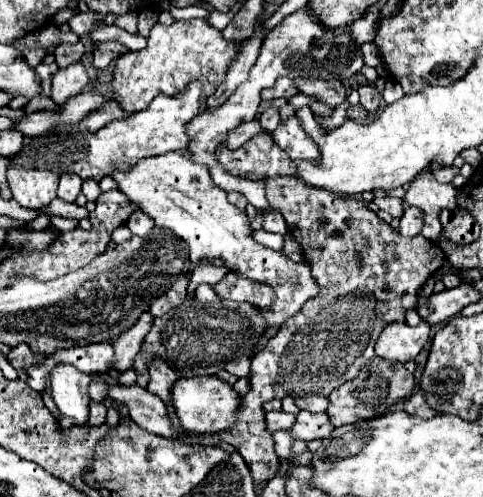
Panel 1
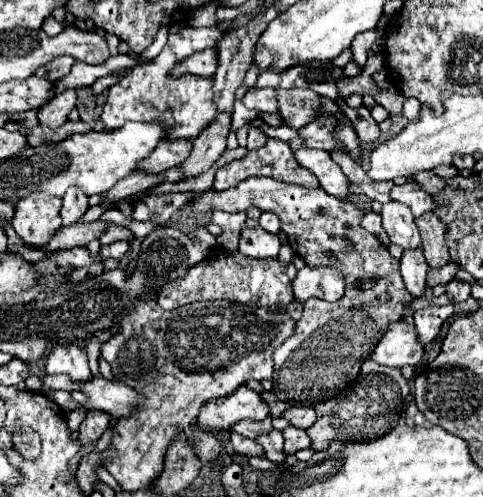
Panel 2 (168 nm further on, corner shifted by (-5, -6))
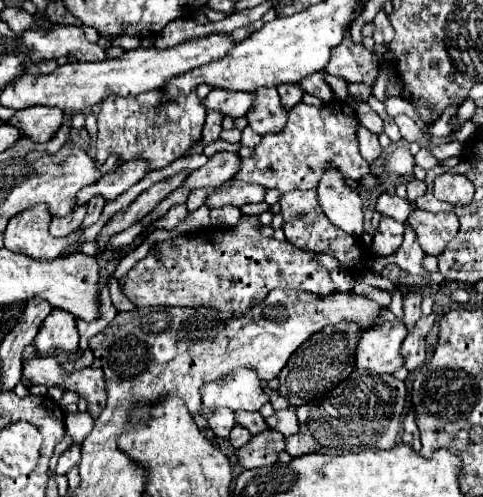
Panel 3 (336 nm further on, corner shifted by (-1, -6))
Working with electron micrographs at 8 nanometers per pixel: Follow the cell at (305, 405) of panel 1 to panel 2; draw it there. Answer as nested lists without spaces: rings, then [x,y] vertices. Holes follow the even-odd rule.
[[[288,408],[282,416],[288,418],[290,424],[294,424],[298,428],[310,428],[316,422],[314,408]]]

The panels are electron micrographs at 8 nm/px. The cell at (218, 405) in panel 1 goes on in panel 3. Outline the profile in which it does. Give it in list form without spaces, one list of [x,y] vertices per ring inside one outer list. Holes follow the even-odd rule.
[[[240,368],[224,380],[214,380],[204,384],[202,404],[210,410],[230,408],[230,410],[260,410],[270,398],[260,386],[256,368]]]

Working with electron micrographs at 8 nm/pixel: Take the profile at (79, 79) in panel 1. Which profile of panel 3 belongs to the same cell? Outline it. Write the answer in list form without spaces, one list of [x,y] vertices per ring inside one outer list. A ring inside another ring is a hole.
[[[32,106],[28,110],[16,112],[8,124],[16,126],[24,136],[32,138],[34,142],[48,142],[60,128],[64,114],[60,108],[46,108],[46,106]]]

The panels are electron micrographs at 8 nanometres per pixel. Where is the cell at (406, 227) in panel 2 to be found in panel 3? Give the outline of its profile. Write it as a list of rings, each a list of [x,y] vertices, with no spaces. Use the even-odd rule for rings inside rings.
[[[382,218],[376,234],[374,234],[374,242],[372,242],[372,248],[376,254],[382,254],[382,256],[388,256],[392,252],[396,252],[402,244],[402,238],[404,238],[404,224],[402,222],[396,222],[392,218]]]

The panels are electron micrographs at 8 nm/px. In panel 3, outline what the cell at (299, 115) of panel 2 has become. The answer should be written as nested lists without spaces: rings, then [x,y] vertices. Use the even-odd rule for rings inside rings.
[[[258,88],[252,96],[254,102],[246,116],[248,126],[260,136],[270,132],[280,132],[286,124],[288,112],[282,108],[276,88]]]

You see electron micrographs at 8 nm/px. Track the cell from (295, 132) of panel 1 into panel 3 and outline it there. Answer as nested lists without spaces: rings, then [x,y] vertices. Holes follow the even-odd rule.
[[[336,170],[324,172],[318,184],[318,200],[328,220],[352,236],[364,234],[362,198],[356,190],[344,184],[344,178]]]

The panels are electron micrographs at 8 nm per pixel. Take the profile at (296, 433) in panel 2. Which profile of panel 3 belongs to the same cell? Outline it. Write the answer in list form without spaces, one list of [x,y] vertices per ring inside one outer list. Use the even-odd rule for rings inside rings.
[[[266,430],[254,434],[248,446],[236,450],[236,456],[242,468],[260,468],[278,462],[278,454],[282,450],[284,450],[284,436],[276,430]]]

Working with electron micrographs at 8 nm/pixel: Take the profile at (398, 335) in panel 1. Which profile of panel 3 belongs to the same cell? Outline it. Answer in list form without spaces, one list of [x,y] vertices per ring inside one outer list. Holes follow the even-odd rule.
[[[402,320],[384,322],[382,326],[362,332],[354,356],[356,368],[364,368],[376,374],[396,372],[404,364],[404,358],[400,354],[400,344],[406,334],[408,332]]]

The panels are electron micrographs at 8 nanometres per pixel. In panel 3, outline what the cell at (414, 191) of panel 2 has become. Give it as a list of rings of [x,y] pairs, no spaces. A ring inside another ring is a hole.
[[[380,194],[376,200],[376,210],[382,216],[390,216],[398,222],[404,222],[408,218],[408,214],[412,212],[412,206],[408,200],[400,198],[400,196],[390,196],[390,194]]]

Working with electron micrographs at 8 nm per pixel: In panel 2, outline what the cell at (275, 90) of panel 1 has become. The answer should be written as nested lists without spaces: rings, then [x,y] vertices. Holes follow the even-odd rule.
[[[252,88],[244,96],[244,106],[254,108],[260,112],[278,112],[278,100],[276,100],[276,90],[274,88]]]

